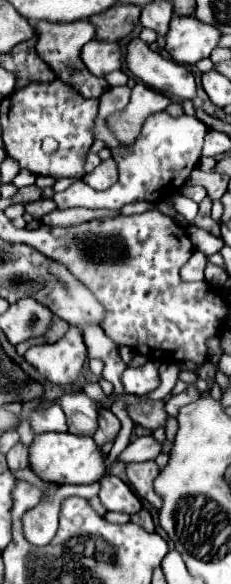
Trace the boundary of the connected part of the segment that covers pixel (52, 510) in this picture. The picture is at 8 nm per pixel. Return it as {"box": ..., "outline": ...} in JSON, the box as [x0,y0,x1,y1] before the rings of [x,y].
{"box":[23,484,99,546],"outline":[[[63,484],[51,486],[43,492],[41,502],[23,514],[23,534],[27,540],[35,546],[47,546],[55,532],[59,522],[59,508],[63,506],[63,500],[69,496],[83,496],[93,498],[99,492],[99,484],[73,485]]]}

